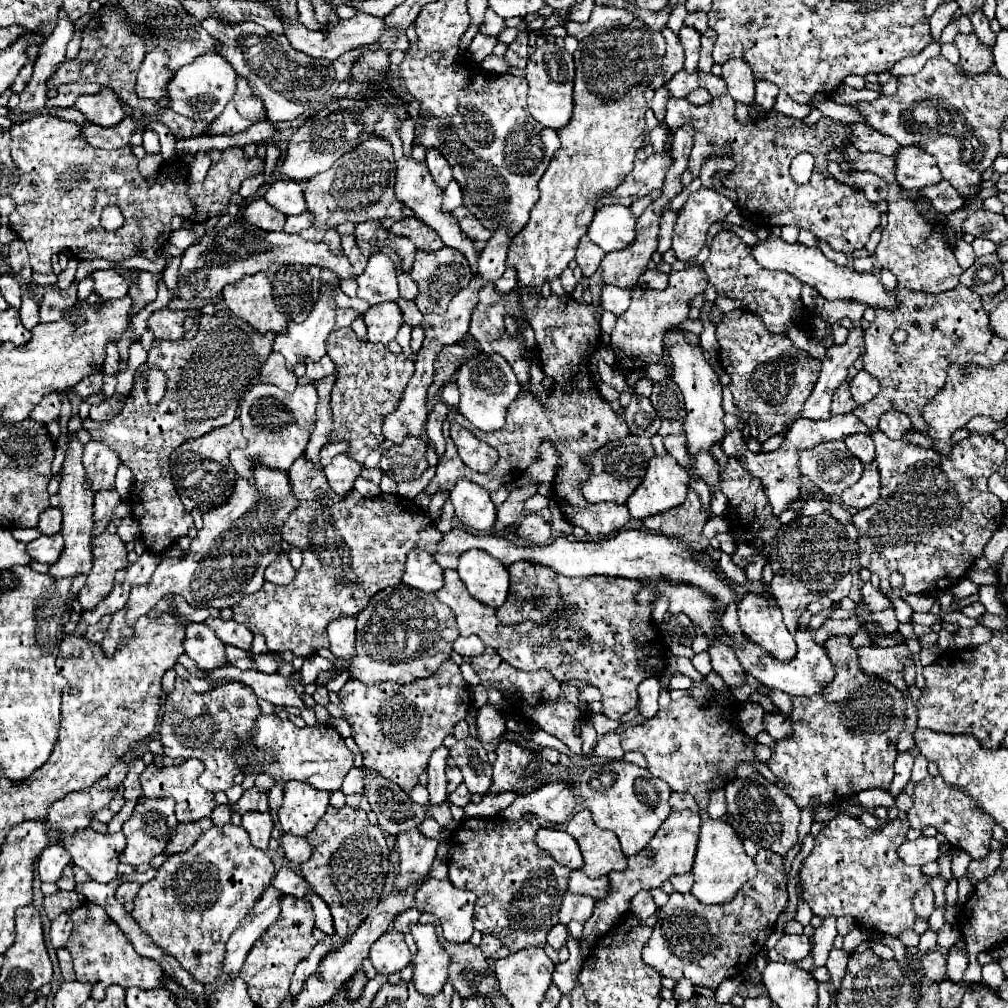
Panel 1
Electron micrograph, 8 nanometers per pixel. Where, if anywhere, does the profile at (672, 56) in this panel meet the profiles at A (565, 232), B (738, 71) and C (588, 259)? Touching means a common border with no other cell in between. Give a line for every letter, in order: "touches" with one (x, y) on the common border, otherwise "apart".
A: touches (662, 57)
B: apart
C: apart

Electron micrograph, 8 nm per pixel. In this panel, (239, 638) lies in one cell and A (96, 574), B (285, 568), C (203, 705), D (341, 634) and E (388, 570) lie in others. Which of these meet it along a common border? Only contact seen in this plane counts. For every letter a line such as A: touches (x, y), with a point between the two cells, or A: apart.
A: apart
B: apart
C: apart
D: apart
E: touches (243, 625)

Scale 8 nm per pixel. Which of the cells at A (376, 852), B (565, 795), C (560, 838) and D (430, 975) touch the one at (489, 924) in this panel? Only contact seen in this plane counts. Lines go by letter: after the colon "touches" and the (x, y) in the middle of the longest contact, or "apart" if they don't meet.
A: apart
B: touches (518, 819)
C: touches (547, 854)
D: apart

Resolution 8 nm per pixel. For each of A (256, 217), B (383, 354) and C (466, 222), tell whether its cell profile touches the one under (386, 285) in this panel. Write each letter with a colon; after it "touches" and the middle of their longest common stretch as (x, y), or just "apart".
A: apart
B: apart
C: apart

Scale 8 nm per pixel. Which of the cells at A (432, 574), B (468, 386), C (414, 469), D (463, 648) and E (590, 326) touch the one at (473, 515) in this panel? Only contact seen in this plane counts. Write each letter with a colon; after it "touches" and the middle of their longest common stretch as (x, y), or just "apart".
A: apart
B: apart
C: apart
D: apart
E: touches (470, 481)

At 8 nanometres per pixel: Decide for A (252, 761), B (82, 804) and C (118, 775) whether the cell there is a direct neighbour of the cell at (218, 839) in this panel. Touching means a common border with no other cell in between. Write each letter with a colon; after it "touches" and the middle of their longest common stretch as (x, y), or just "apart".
A: apart
B: apart
C: apart

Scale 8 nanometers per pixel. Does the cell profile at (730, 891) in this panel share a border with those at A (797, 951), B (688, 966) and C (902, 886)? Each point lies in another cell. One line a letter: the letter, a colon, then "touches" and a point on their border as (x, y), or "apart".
A: apart
B: touches (734, 897)
C: apart

